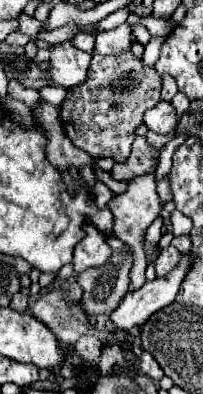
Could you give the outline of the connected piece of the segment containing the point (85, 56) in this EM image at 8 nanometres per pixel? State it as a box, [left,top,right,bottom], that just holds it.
[46,38,92,88]

